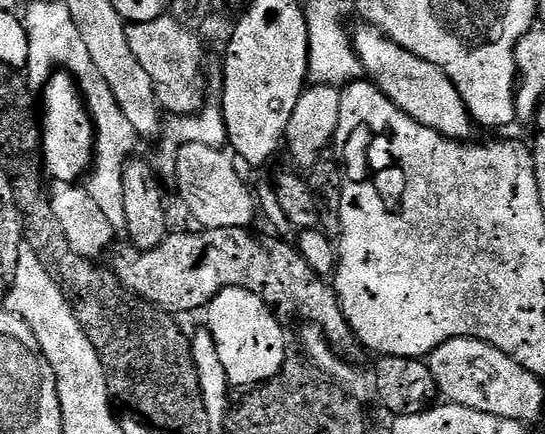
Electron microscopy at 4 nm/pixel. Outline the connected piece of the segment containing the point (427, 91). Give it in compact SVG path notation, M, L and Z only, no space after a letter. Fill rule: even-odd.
M362 22L352 31L354 50L361 62L364 73L384 94L405 114L417 123L436 130L445 138L468 141L475 122L455 88L454 82L441 70L440 66L425 61L391 41L381 30L367 22Z

